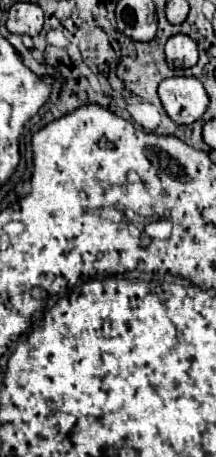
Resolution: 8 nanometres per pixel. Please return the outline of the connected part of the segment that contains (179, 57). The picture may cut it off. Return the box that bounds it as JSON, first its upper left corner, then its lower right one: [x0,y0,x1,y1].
[166,34,198,68]

